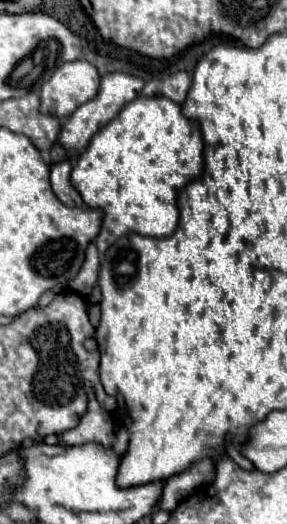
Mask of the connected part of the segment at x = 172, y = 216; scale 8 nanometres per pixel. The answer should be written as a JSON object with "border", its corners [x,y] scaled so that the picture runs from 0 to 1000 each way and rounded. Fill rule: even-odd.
{"border":[[[474,185],[460,189],[453,197],[439,197],[425,204],[425,212],[376,235],[362,239],[307,273],[307,281],[279,292],[279,300],[265,303],[265,315],[251,323],[251,353],[265,357],[265,365],[279,368],[286,384],[321,395],[321,399],[355,399],[362,403],[362,418],[355,418],[355,441],[348,448],[334,452],[334,460],[355,468],[390,468],[404,456],[418,456],[418,448],[439,448],[439,445],[488,445],[488,448],[544,448],[544,452],[585,452],[599,448],[599,441],[613,437],[613,426],[620,426],[620,395],[613,395],[613,372],[627,368],[627,361],[641,353],[655,353],[669,342],[690,342],[697,338],[697,326],[704,326],[704,288],[711,288],[711,269],[704,269],[704,254],[697,254],[697,239],[655,223],[634,219],[634,208],[620,197],[606,197],[599,189],[585,185]]]}

